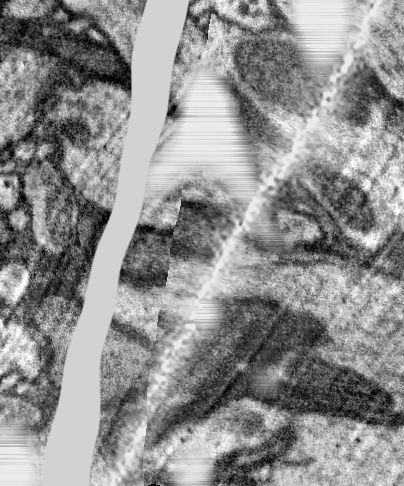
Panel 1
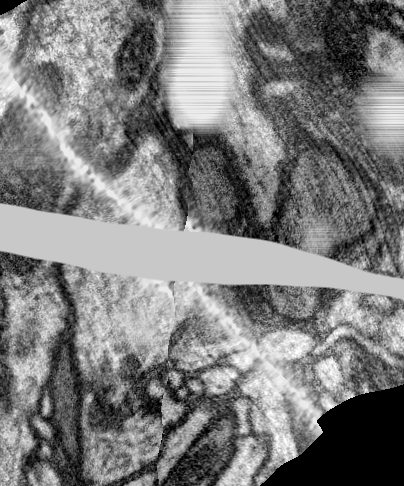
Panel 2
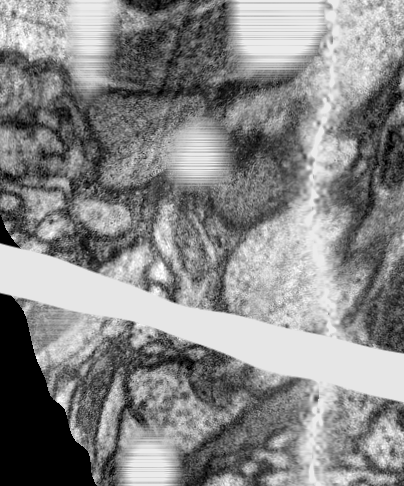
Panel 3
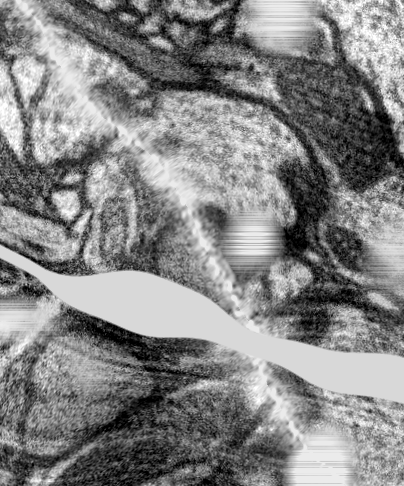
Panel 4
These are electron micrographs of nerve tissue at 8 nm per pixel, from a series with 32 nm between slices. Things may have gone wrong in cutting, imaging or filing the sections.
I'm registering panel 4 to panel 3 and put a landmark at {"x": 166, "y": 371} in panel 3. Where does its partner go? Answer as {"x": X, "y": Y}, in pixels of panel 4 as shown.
{"x": 75, "y": 146}

